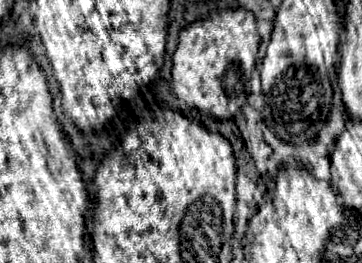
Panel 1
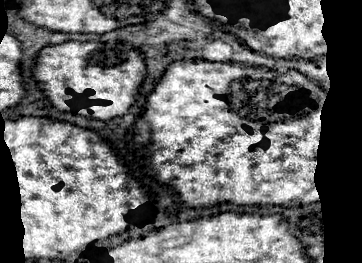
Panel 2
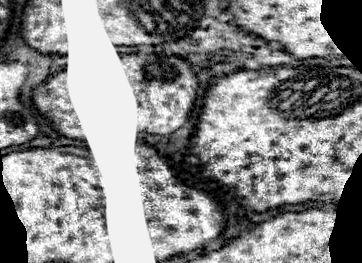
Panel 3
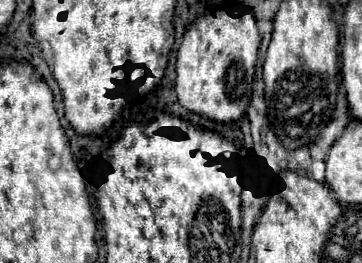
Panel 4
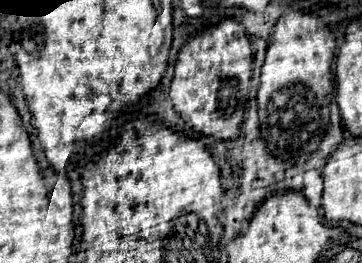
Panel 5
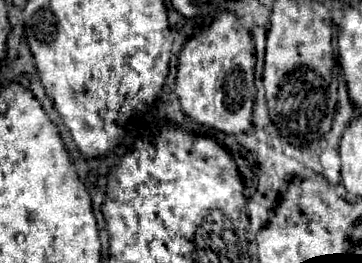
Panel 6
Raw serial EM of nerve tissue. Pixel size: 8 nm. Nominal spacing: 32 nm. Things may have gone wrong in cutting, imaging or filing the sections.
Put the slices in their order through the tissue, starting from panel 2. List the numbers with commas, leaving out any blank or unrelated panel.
2, 1, 4, 3, 5, 6

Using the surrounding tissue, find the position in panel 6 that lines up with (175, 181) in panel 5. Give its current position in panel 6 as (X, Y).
(193, 178)

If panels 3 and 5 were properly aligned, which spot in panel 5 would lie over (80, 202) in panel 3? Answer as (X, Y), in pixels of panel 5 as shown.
(96, 70)

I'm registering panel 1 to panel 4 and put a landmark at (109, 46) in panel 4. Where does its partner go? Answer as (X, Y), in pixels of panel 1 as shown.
(105, 43)

